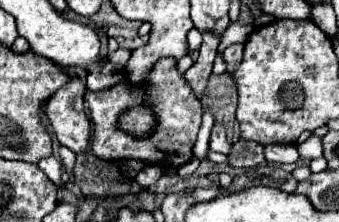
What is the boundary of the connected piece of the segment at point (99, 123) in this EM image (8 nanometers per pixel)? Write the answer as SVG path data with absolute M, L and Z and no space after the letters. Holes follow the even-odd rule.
M161 59L155 69L149 73L149 83L145 87L133 87L131 83L121 83L105 91L87 91L85 101L89 103L91 109L91 119L93 119L93 143L91 151L95 157L105 159L105 161L119 161L119 159L139 159L151 165L159 167L181 167L193 157L193 143L199 133L199 101L193 97L189 83L185 77L179 75L177 71L177 61L175 59ZM143 97L151 97L157 105L157 127L153 133L149 133L145 139L135 139L123 131L117 129L117 119L121 111L131 107Z

